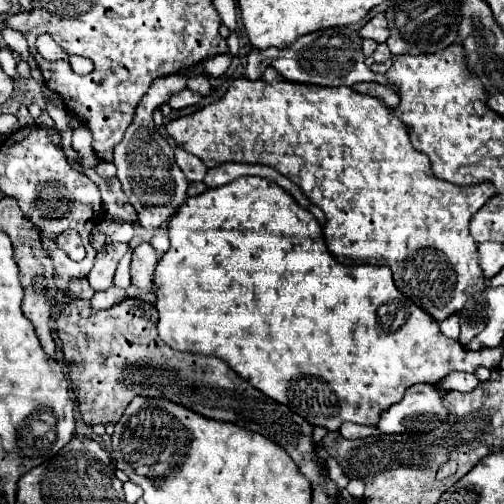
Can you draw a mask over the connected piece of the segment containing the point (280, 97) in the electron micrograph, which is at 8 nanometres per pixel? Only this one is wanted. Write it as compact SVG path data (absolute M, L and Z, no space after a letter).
M267 67L265 73L261 75L261 79L249 81L247 77L239 77L229 85L225 95L221 99L217 99L215 103L205 105L203 109L199 109L193 115L173 119L171 123L167 123L167 133L187 153L197 155L207 167L215 167L215 165L221 165L221 163L227 163L227 161L233 161L233 163L261 163L261 165L269 165L269 167L277 169L279 173L283 173L285 177L289 177L293 183L297 183L303 189L303 193L311 199L311 203L315 203L325 213L327 223L325 223L323 235L325 235L329 251L341 263L375 263L375 265L391 267L397 289L405 297L409 297L415 305L425 309L437 321L443 321L445 317L449 317L455 311L459 311L461 307L465 307L469 297L473 297L475 293L479 293L487 287L483 271L477 265L477 245L475 245L475 241L469 233L469 219L487 203L489 197L493 197L493 193L495 193L493 185L483 181L483 183L477 183L477 185L461 187L461 185L453 185L453 183L437 179L431 173L429 159L423 153L413 149L413 145L409 141L409 133L405 131L405 125L401 125L401 119L397 119L395 113L387 105L381 105L381 101L377 101L369 95L361 95L351 87L319 87L319 85L315 87L315 85L301 85L301 83L285 81L283 77L277 77L275 69Z

